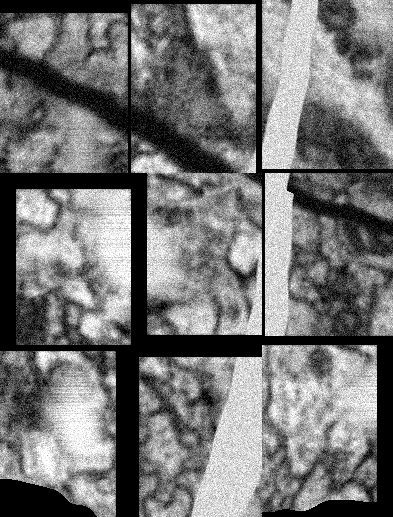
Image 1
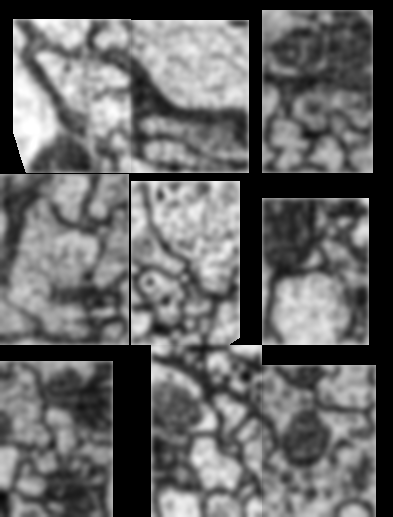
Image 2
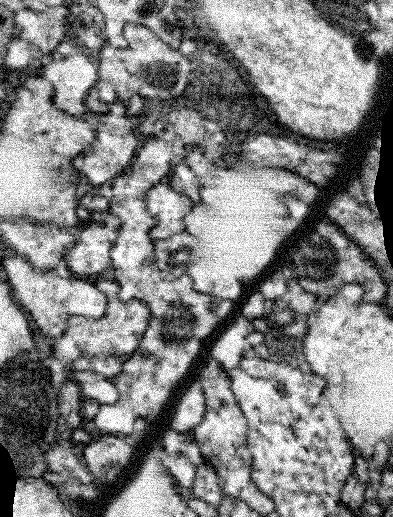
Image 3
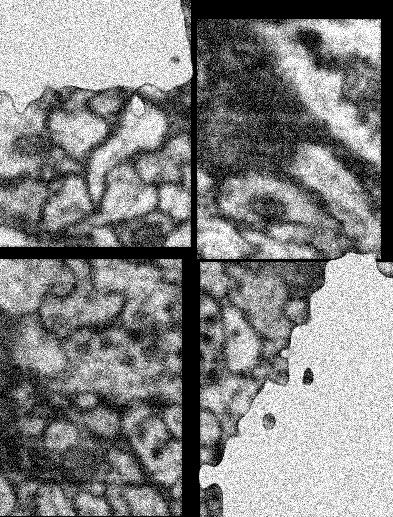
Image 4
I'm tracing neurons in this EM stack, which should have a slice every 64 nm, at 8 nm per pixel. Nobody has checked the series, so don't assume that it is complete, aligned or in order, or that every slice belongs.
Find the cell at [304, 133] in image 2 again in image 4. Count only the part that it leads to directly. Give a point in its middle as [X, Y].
[127, 197]

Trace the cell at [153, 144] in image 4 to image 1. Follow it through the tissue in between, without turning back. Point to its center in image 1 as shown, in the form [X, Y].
[178, 236]

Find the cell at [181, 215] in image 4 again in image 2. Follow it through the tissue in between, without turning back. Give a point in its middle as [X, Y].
[328, 152]

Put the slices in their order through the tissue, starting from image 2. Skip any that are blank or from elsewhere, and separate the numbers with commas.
2, 3, 1, 4

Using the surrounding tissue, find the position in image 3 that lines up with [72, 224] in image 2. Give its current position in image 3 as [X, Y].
[71, 113]

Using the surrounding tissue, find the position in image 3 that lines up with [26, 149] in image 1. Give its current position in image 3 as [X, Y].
[83, 246]

